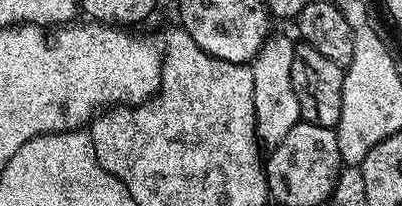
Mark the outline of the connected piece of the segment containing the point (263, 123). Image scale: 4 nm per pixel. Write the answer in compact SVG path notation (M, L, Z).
M270 36L265 48L253 58L249 74L253 84L253 110L257 124L257 140L262 146L278 145L302 120L299 101L295 99L295 91L291 87L291 59L293 58L294 42L285 37Z

